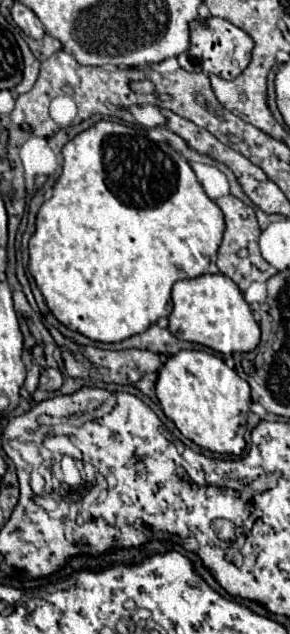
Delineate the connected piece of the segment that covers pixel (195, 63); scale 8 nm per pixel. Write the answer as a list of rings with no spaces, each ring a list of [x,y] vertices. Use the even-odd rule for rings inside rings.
[[[198,18],[190,22],[190,46],[186,52],[178,56],[178,64],[188,72],[204,72],[204,74],[216,74],[224,80],[234,80],[242,74],[242,70],[250,62],[252,52],[252,40],[250,36],[240,30],[238,26],[230,24],[224,18]]]

